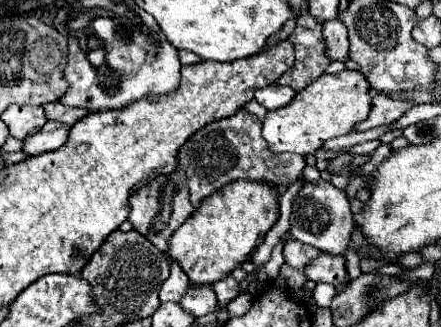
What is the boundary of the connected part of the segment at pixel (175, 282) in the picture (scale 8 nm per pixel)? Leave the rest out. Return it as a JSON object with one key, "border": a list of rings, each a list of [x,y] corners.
{"border":[[[170,257],[170,277],[164,281],[164,285],[160,289],[160,301],[176,301],[178,303],[180,297],[184,295],[186,287],[188,287],[186,273],[178,265],[178,261],[174,261]]]}

